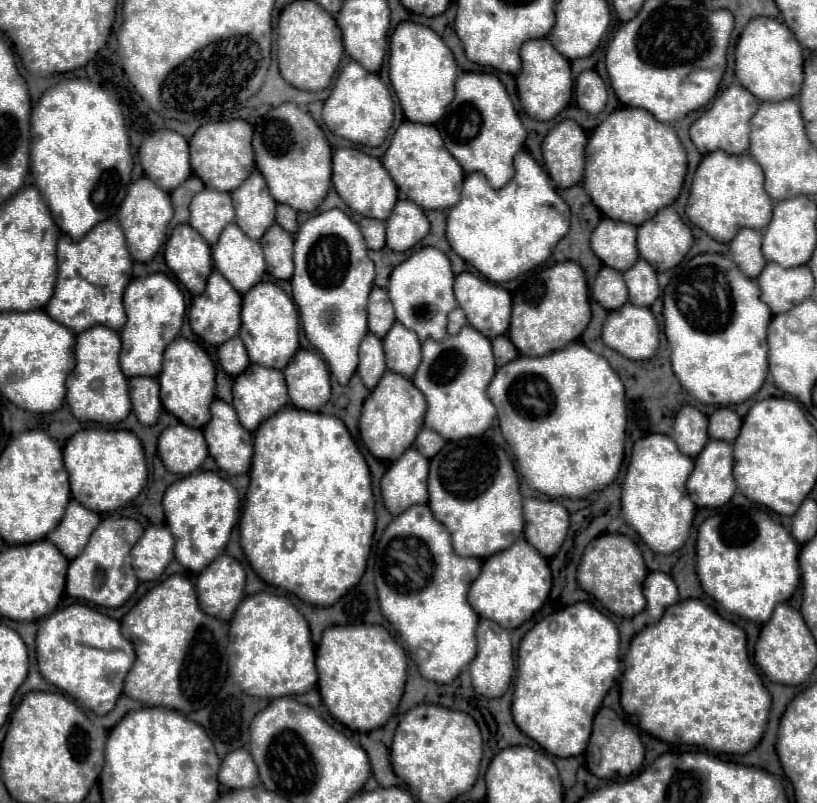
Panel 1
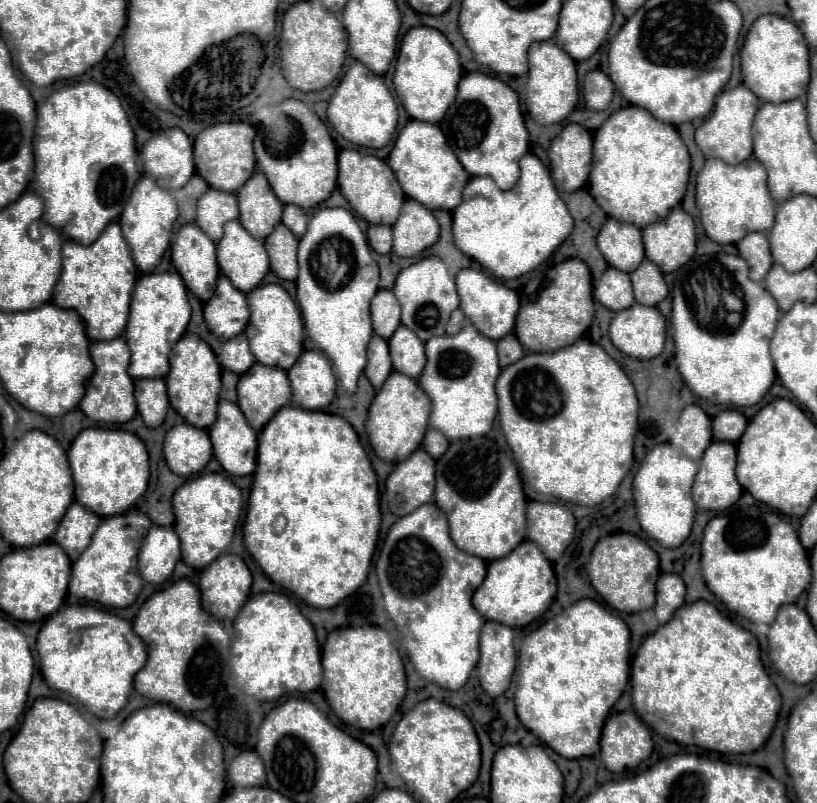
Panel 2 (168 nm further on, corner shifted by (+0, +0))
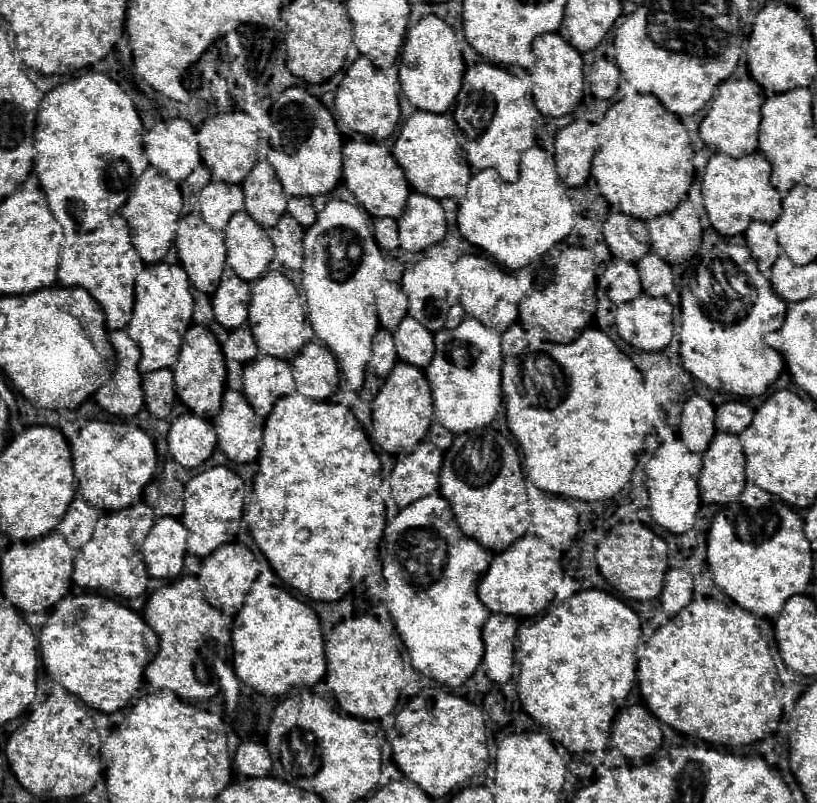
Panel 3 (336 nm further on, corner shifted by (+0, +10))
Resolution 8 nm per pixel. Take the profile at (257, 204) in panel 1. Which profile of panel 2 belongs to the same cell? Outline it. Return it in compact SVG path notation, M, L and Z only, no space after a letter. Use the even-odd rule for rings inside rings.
M261 171L253 173L245 187L237 191L237 201L241 225L257 239L265 239L281 221L283 205L273 195L273 189Z

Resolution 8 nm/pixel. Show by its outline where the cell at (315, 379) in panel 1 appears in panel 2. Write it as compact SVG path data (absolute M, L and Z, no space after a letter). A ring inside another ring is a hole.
M303 351L287 371L293 403L301 409L325 409L335 397L335 375L321 351Z

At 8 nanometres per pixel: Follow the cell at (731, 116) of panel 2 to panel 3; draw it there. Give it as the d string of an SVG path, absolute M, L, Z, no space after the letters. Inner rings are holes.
M727 79L717 87L717 97L711 111L699 123L699 137L713 149L729 155L741 157L749 153L757 143L759 127L759 107L763 103L763 89L753 79Z

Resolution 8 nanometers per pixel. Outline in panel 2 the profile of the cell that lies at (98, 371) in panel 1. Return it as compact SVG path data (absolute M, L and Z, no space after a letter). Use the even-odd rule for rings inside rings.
M115 337L111 341L93 341L89 345L89 355L95 365L93 375L83 383L85 395L79 403L81 411L93 419L103 423L125 423L133 419L137 413L135 399L133 399L133 379L127 375L129 365L129 347L123 337Z

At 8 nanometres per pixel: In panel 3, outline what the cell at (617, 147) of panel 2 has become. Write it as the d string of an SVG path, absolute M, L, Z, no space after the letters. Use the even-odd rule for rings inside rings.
M621 82L618 90L627 90L627 97L611 105L603 115L603 133L599 135L599 153L593 157L591 177L597 191L623 213L649 221L655 215L671 213L686 199L686 193L694 178L695 155L689 145L687 131L677 115L671 115L653 93L633 89L629 83Z

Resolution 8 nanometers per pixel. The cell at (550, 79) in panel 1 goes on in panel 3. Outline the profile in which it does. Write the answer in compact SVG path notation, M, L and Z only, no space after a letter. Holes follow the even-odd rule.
M541 33L533 39L535 67L529 71L531 77L531 99L541 115L548 118L571 114L581 99L583 91L583 69L579 53L559 35L559 33Z

